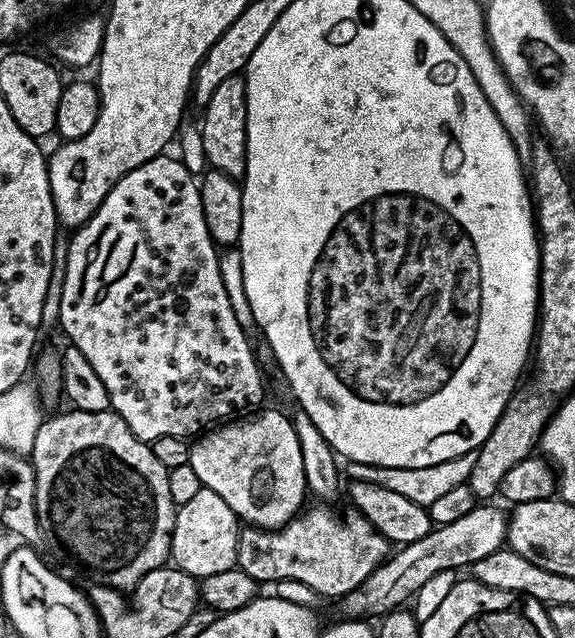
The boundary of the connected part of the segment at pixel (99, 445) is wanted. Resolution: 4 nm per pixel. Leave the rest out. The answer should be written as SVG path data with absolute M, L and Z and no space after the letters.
M69 409L66 415L53 415L50 419L49 416L42 418L39 425L39 433L35 433L35 445L33 446L31 462L33 472L35 473L35 497L33 498L33 504L37 510L37 523L41 526L42 536L46 540L48 538L54 539L57 542L58 549L66 551L90 575L88 578L92 582L102 583L125 593L136 587L139 580L148 571L164 567L170 562L169 550L171 549L171 537L173 536L173 526L175 525L177 512L174 503L171 501L171 489L167 485L169 468L159 465L152 446L141 439L136 439L131 433L127 421L123 421L123 417L116 415L112 409L100 411L99 413Z

